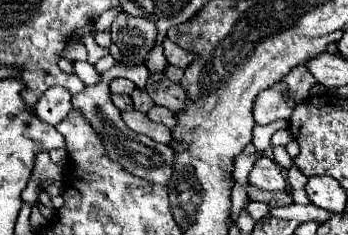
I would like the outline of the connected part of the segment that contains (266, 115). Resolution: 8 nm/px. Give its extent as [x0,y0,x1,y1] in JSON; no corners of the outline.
[252,81,294,125]

